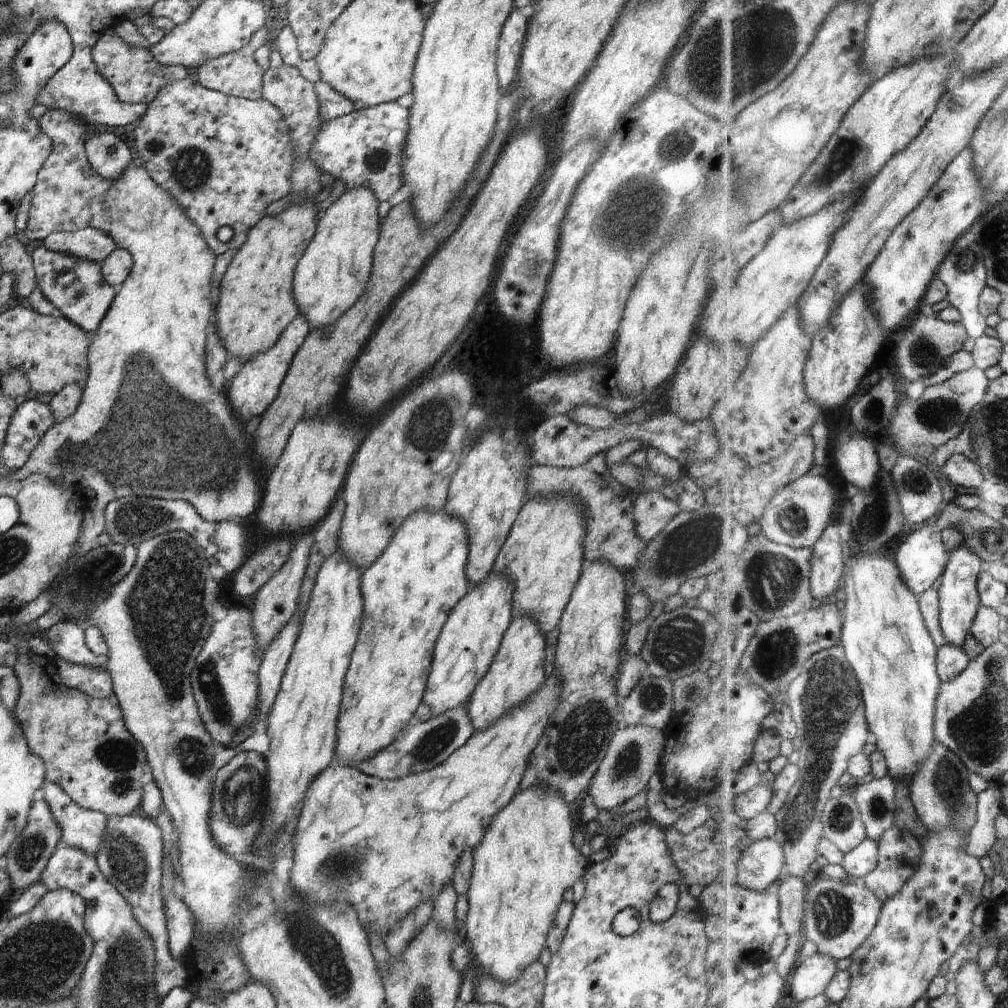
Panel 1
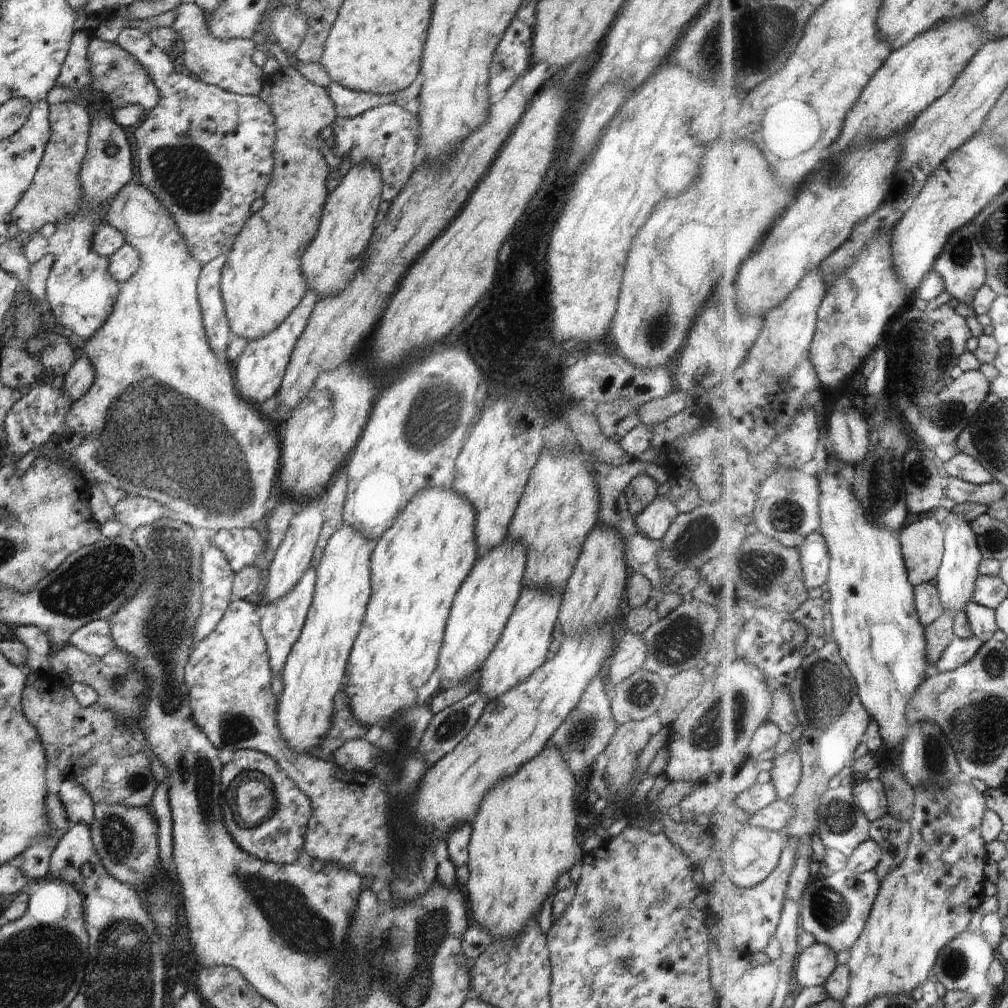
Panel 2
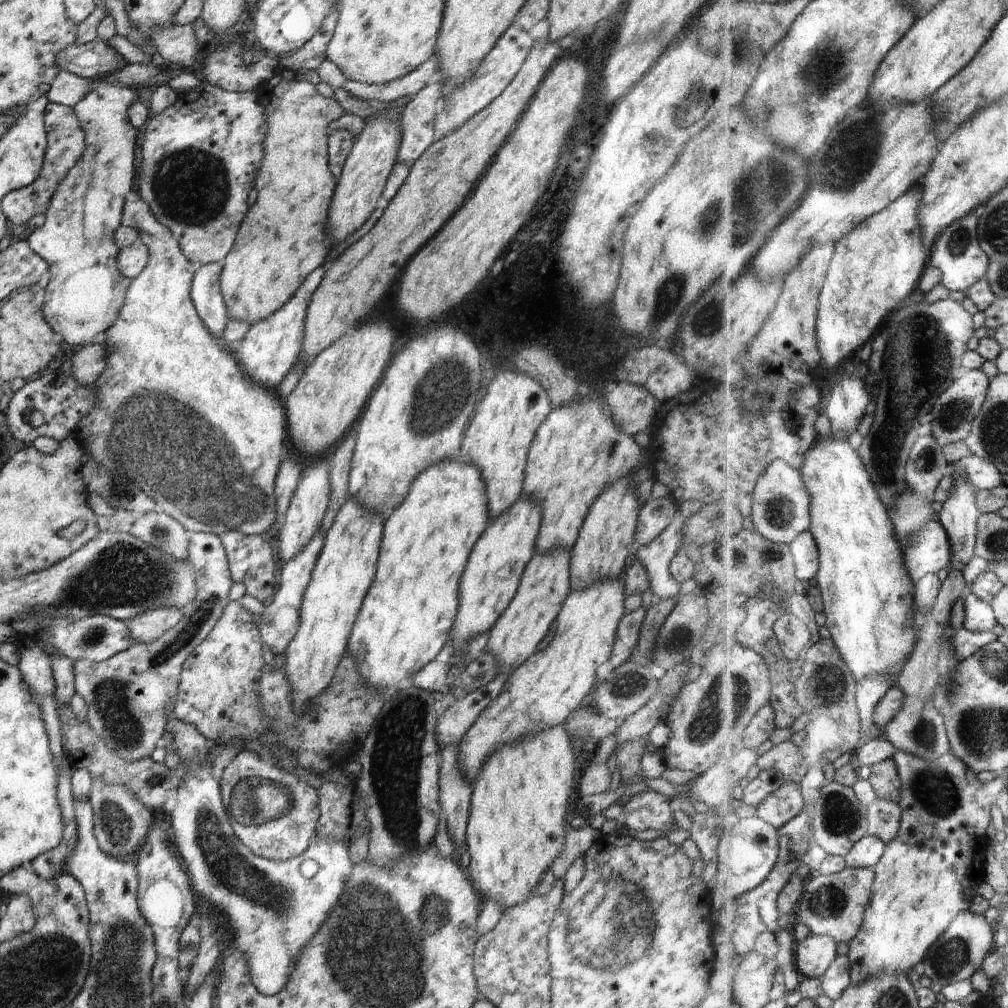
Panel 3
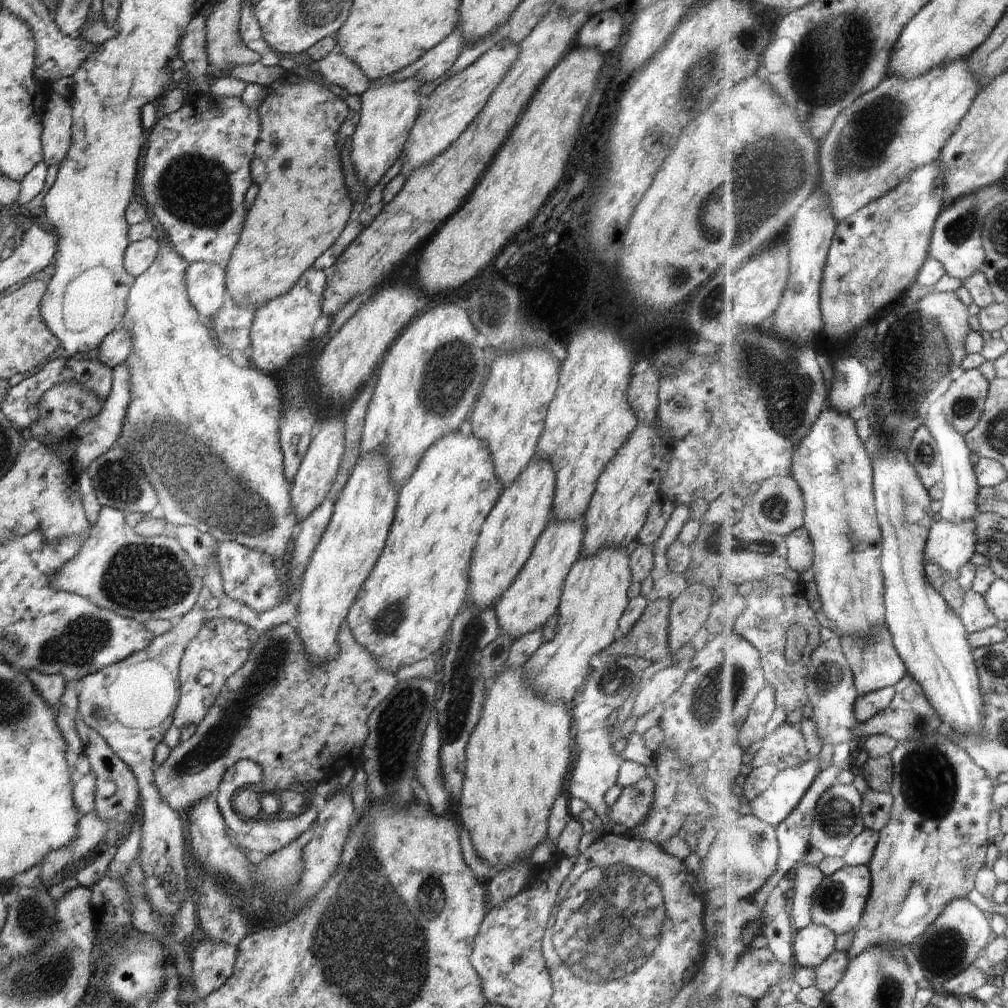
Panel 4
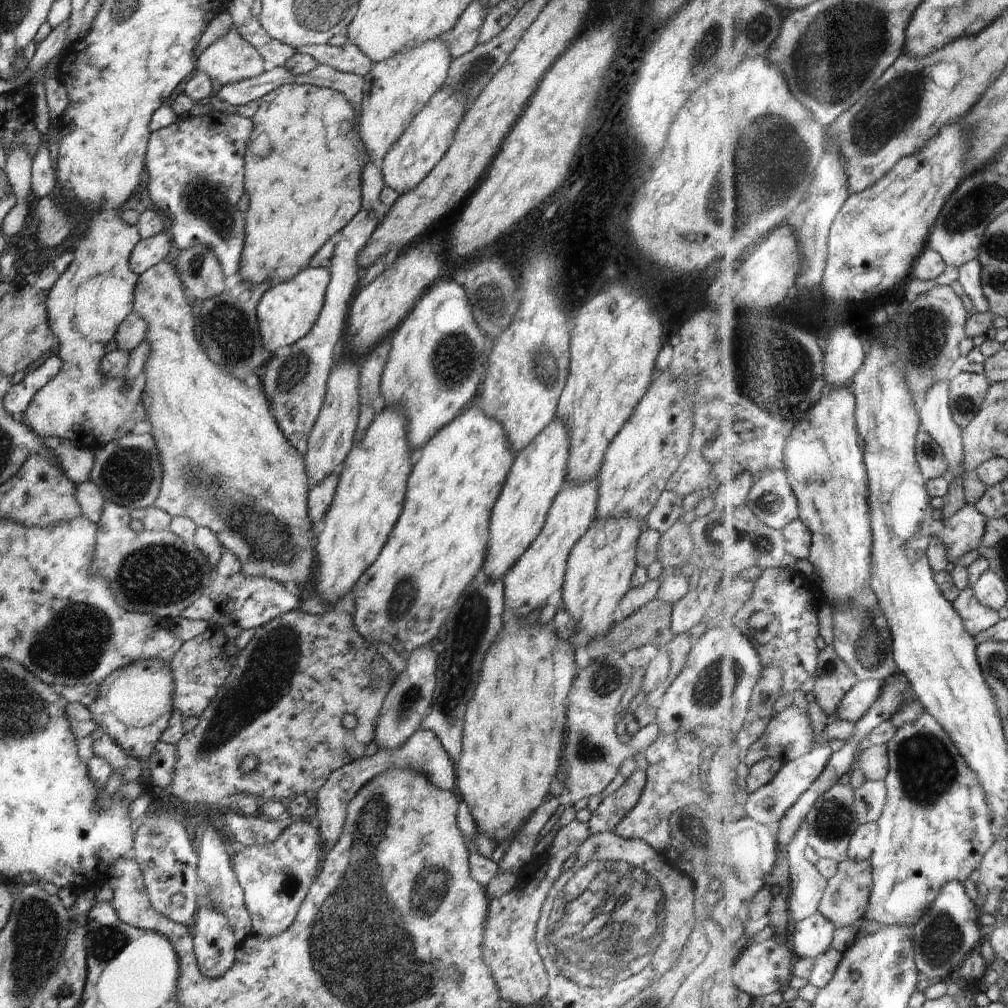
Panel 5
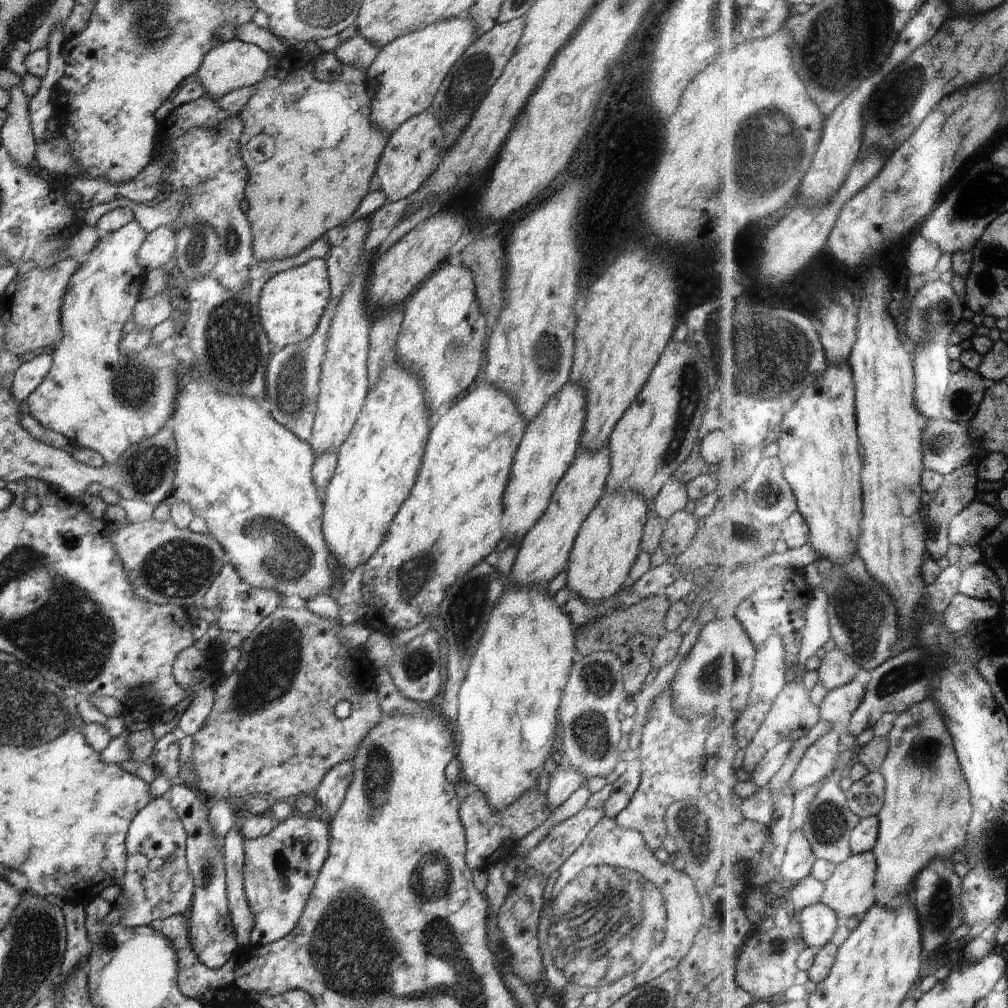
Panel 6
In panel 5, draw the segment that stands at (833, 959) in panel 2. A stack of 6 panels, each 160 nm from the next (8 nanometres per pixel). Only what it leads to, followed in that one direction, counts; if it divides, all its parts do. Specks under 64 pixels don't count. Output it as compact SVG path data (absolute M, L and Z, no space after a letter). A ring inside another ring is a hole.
M816 914L796 924L796 934L794 934L796 950L800 956L820 958L832 948L834 934L836 934L834 922L822 914Z

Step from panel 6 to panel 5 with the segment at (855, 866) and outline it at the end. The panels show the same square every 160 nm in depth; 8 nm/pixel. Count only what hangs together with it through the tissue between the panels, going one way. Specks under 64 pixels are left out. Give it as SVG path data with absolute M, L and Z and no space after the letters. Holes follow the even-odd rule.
M848 860L840 866L840 872L830 880L830 886L826 890L826 896L820 904L820 912L826 918L832 918L838 928L844 926L854 926L858 920L867 918L866 912L870 908L870 896L872 896L872 886L875 880L875 867L872 860Z

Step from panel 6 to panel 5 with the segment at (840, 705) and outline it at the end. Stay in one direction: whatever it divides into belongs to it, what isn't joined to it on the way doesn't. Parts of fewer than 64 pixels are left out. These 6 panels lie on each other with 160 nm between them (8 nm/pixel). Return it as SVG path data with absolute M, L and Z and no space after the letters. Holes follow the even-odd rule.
M868 680L868 682L860 682L860 686L856 686L856 690L852 690L852 694L848 694L848 698L842 702L840 716L850 720L850 722L862 720L870 712L870 708L878 700L878 696L883 696L885 689L884 681Z

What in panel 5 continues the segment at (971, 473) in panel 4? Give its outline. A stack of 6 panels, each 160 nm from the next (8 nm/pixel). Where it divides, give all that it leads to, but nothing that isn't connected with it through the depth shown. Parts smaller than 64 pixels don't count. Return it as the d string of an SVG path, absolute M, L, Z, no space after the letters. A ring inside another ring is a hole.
M938 382L930 388L922 408L922 429L932 434L944 448L948 456L950 470L958 477L965 464L964 436L962 428L956 424L950 408L950 382Z

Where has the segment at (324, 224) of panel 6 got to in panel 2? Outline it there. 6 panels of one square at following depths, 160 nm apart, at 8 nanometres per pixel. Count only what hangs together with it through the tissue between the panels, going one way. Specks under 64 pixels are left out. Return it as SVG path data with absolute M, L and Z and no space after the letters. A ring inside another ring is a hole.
M294 66L287 68L280 68L275 74L270 74L268 76L268 86L262 87L260 94L258 95L269 107L274 115L276 132L275 139L273 144L273 171L272 171L272 180L268 183L268 186L265 190L265 195L263 199L265 200L265 205L262 210L255 212L252 216L244 223L242 230L239 232L239 235L236 237L234 244L232 245L232 250L227 253L227 259L221 274L221 295L223 298L223 303L225 306L226 316L229 320L229 327L232 333L240 338L245 338L247 341L254 339L262 338L264 335L271 333L273 330L276 330L277 326L280 326L281 322L284 322L285 318L288 318L288 315L300 304L300 301L304 298L307 289L306 279L300 270L300 261L306 247L309 245L309 242L314 240L314 237L317 235L317 230L319 227L319 222L321 219L322 209L325 205L329 191L326 189L326 176L330 174L328 164L320 148L322 143L328 133L328 130L333 126L333 122L337 117L334 103L328 94L328 91L317 85L316 83L310 82L303 74L300 74Z

